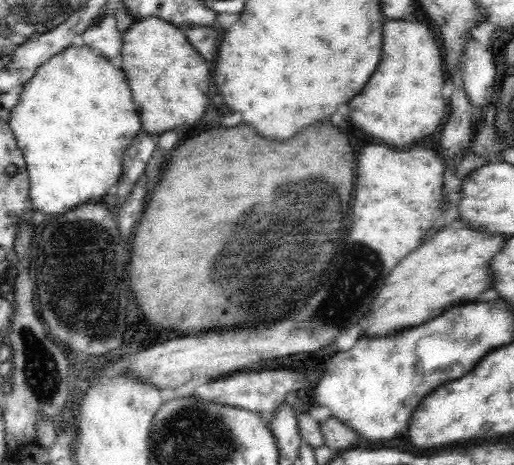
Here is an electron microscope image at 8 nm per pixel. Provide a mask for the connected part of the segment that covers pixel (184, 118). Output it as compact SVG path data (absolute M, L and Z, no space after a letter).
M152 16L140 19L124 32L121 70L127 78L145 134L157 139L169 130L201 120L209 104L211 68L207 62L215 60L217 42L219 34L213 27L195 26L181 31Z

